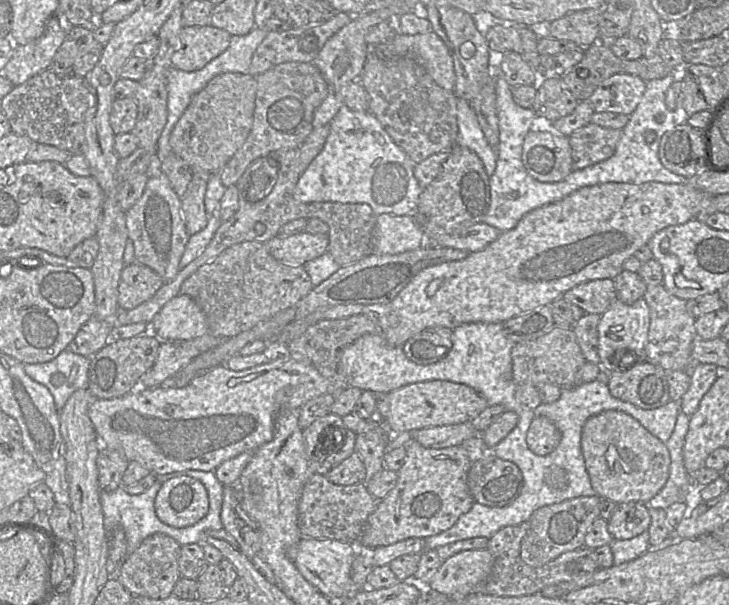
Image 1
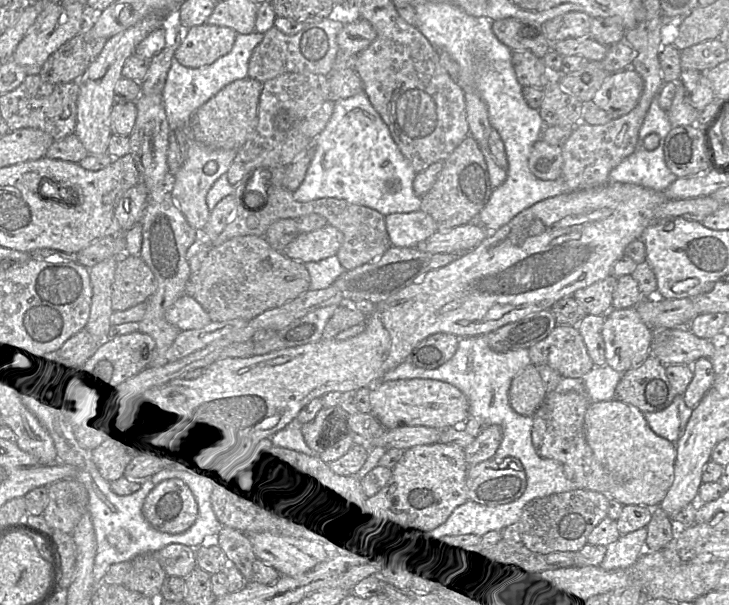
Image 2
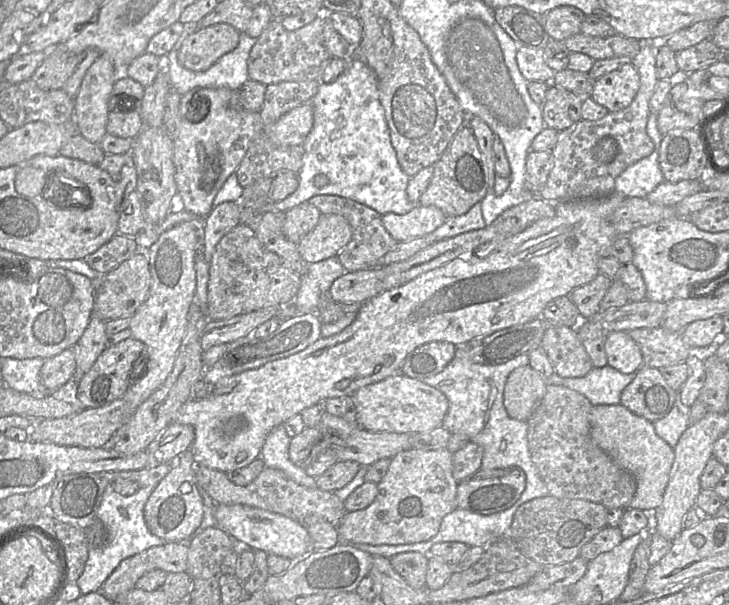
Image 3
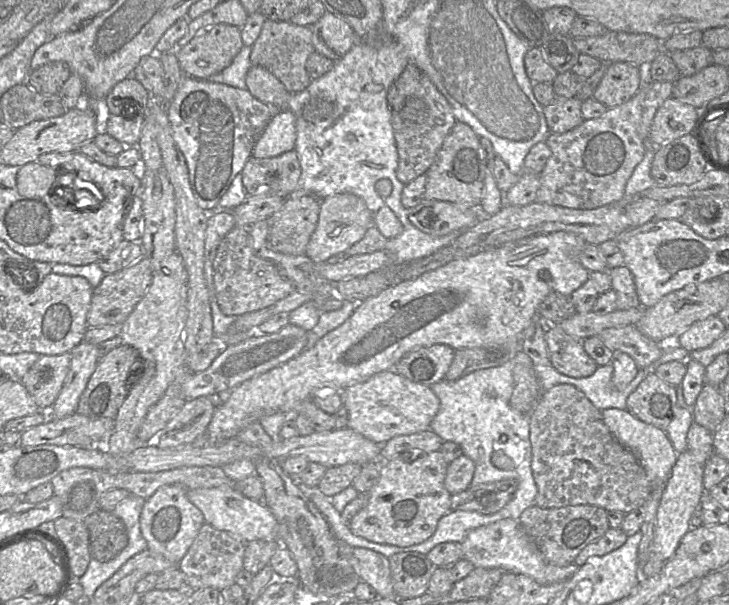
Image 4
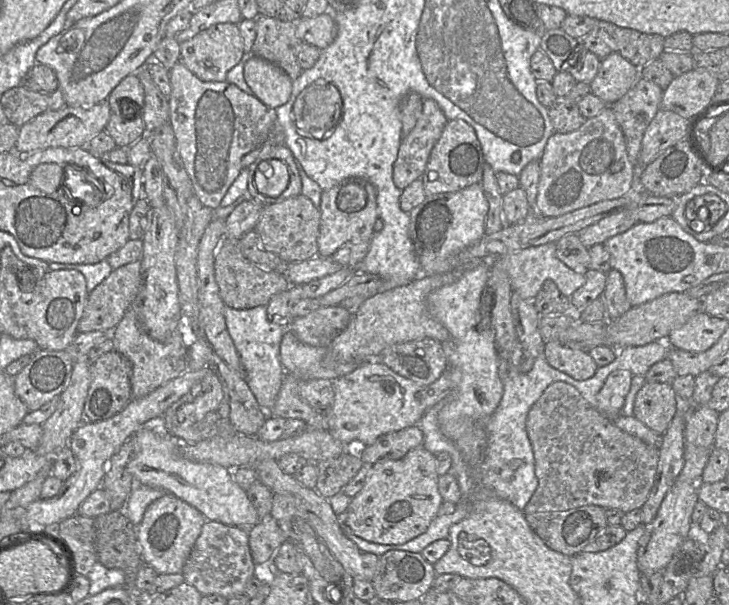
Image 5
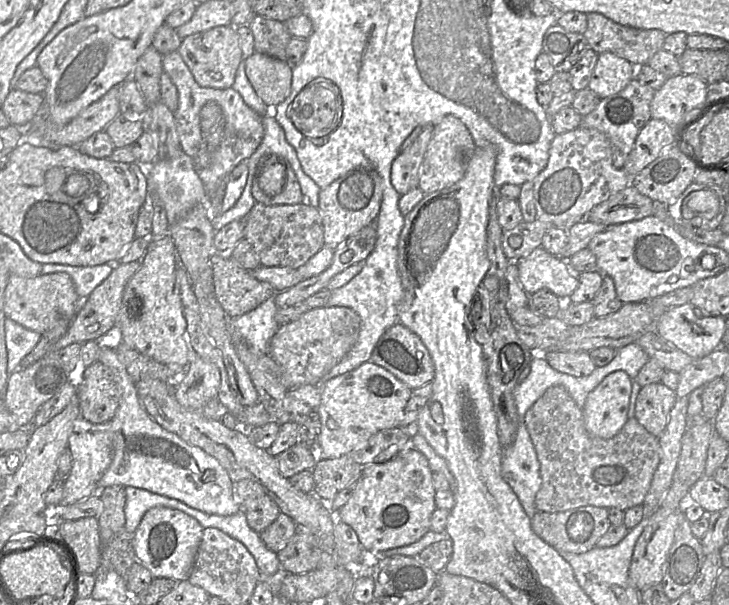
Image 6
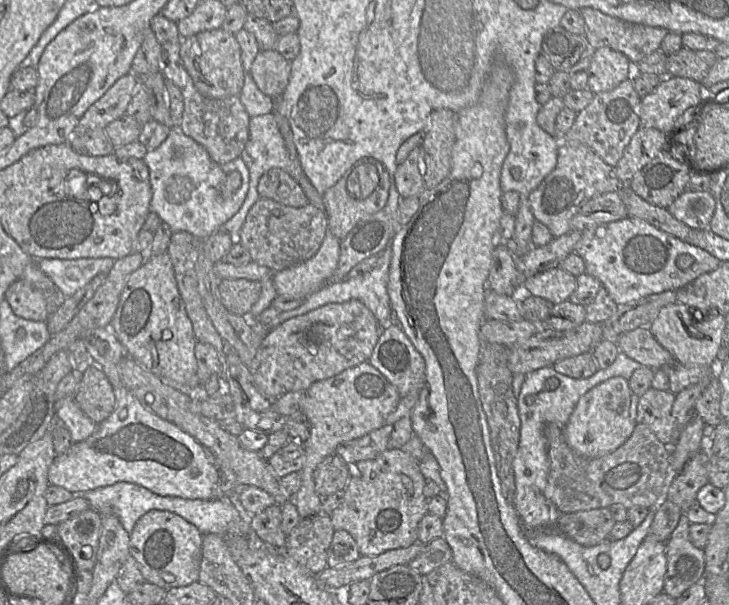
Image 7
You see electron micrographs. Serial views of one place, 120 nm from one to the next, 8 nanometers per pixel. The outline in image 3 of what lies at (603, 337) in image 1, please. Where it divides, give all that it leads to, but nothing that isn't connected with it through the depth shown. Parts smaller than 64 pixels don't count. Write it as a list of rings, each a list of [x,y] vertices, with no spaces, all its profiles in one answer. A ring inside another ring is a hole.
[[[625,331],[606,335],[605,353],[607,365],[624,374],[636,373],[643,365],[640,347]]]

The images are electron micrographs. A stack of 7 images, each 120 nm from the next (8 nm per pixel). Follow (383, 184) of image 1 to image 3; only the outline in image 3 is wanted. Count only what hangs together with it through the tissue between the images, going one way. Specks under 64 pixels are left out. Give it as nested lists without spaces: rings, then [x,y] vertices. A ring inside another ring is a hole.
[[[351,60],[348,62],[346,71],[336,81],[320,84],[310,103],[313,108],[314,123],[302,145],[304,154],[302,166],[298,171],[298,188],[286,199],[279,202],[267,202],[260,207],[261,216],[271,211],[286,212],[318,195],[349,198],[372,208],[381,216],[387,213],[405,215],[410,212],[417,204],[412,203],[407,197],[406,189],[410,177],[401,169],[391,144],[374,72],[360,60]],[[318,174],[325,174],[328,178],[328,183],[323,187],[317,187],[314,183]]]

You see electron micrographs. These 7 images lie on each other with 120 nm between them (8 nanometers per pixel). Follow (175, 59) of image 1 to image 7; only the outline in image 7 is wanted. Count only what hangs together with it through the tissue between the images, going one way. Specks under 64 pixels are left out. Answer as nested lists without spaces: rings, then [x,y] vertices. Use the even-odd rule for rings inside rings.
[[[222,28],[205,30],[182,39],[180,57],[196,89],[208,98],[238,96],[244,83],[240,45],[232,34]]]

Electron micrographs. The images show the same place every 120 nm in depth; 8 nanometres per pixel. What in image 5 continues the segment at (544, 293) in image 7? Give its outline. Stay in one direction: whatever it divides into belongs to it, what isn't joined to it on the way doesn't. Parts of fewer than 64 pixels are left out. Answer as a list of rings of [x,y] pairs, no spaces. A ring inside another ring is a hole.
[[[554,242],[529,247],[505,256],[490,258],[488,264],[490,265],[496,259],[502,262],[503,268],[509,276],[512,292],[518,293],[522,299],[527,301],[532,301],[536,297],[546,280],[552,280],[567,298],[570,298],[586,281],[585,273],[569,268],[558,259],[556,243]]]

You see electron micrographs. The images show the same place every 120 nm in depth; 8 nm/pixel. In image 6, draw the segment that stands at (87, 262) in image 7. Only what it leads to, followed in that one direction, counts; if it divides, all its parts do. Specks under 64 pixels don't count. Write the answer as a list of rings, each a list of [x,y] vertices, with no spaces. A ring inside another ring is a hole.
[[[115,261],[97,266],[71,266],[66,264],[43,264],[42,274],[65,272],[72,278],[80,299],[86,299],[116,267]]]

